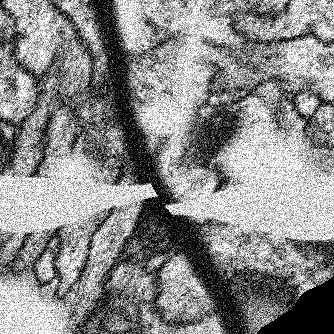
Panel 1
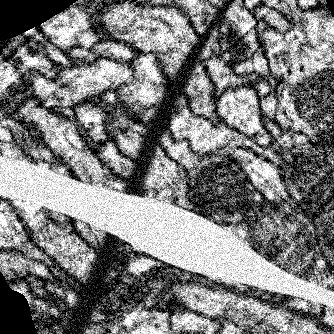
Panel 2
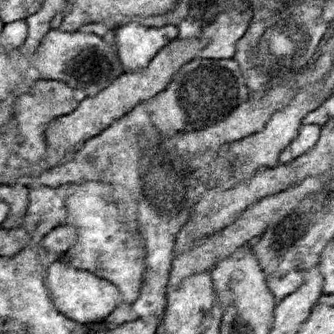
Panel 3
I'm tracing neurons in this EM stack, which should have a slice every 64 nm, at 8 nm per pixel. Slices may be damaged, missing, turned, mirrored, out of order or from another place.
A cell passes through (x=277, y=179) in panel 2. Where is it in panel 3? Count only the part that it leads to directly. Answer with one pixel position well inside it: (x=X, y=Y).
(x=221, y=35)

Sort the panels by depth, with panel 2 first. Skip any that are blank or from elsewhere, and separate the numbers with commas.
2, 3, 1

